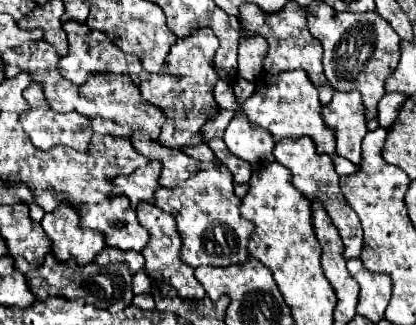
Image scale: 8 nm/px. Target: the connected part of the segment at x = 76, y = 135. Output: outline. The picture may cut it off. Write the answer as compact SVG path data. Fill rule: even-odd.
M33 82L29 84L25 90L23 90L23 98L27 100L29 104L29 112L21 114L19 120L21 120L21 126L25 130L25 134L31 138L33 146L39 148L39 150L49 150L57 144L63 144L63 146L71 146L75 150L81 150L81 152L87 152L87 146L89 146L89 140L91 140L91 134L93 130L89 128L89 118L87 116L81 116L77 112L67 112L67 114L59 114L59 112L51 112L45 98L43 98L43 88Z

